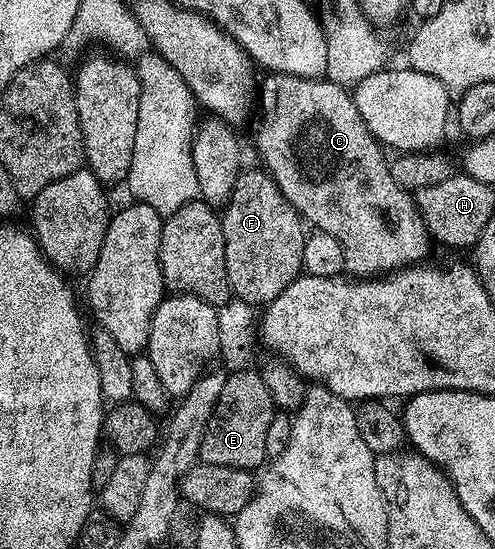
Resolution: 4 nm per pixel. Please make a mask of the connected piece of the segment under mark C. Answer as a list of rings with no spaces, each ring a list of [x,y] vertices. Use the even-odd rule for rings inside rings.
[[[271,73],[266,77],[263,96],[257,99],[258,106],[259,103],[263,106],[263,116],[255,131],[255,147],[263,158],[262,166],[298,215],[303,216],[314,230],[329,233],[329,237],[341,241],[346,274],[379,277],[401,267],[422,264],[429,244],[427,227],[415,207],[412,192],[405,191],[393,181],[388,156],[383,156],[385,147],[362,120],[352,92],[326,77],[306,79],[282,73]]]

